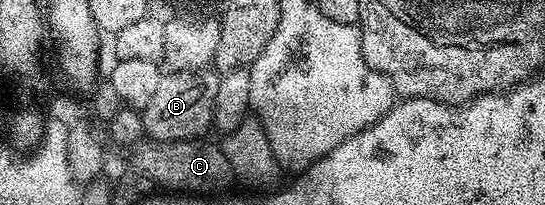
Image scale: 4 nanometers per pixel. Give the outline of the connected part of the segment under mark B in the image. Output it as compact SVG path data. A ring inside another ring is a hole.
M207 72L163 73L156 80L156 88L144 100L139 112L142 133L148 139L160 138L163 143L177 138L186 138L189 134L205 131L210 125L210 109L212 108L212 88L215 75Z

